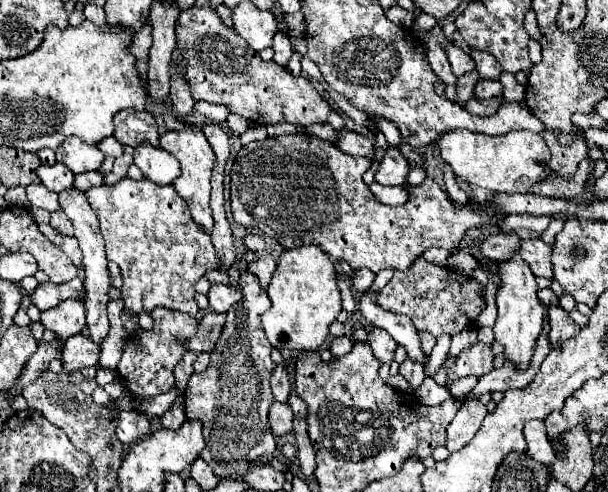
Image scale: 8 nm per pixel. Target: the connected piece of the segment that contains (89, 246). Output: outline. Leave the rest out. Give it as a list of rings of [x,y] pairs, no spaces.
[[[73,188],[65,190],[59,194],[59,202],[61,202],[61,210],[71,218],[73,226],[75,226],[75,238],[79,240],[79,246],[83,250],[83,264],[85,264],[85,288],[87,288],[87,296],[85,296],[85,308],[87,308],[87,328],[89,328],[89,338],[101,346],[101,342],[105,340],[107,332],[109,332],[109,318],[107,318],[107,302],[109,302],[109,270],[107,270],[107,258],[105,258],[105,246],[99,234],[99,226],[97,226],[97,216],[91,210],[87,196],[83,192],[77,192]]]

